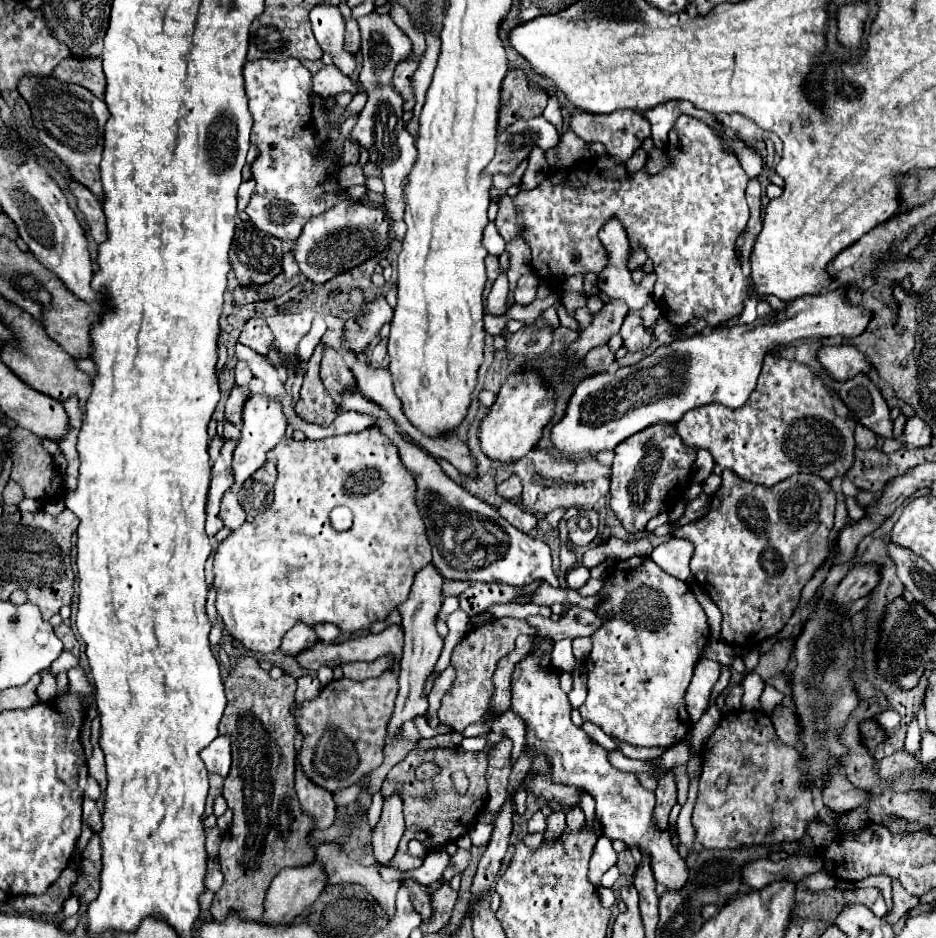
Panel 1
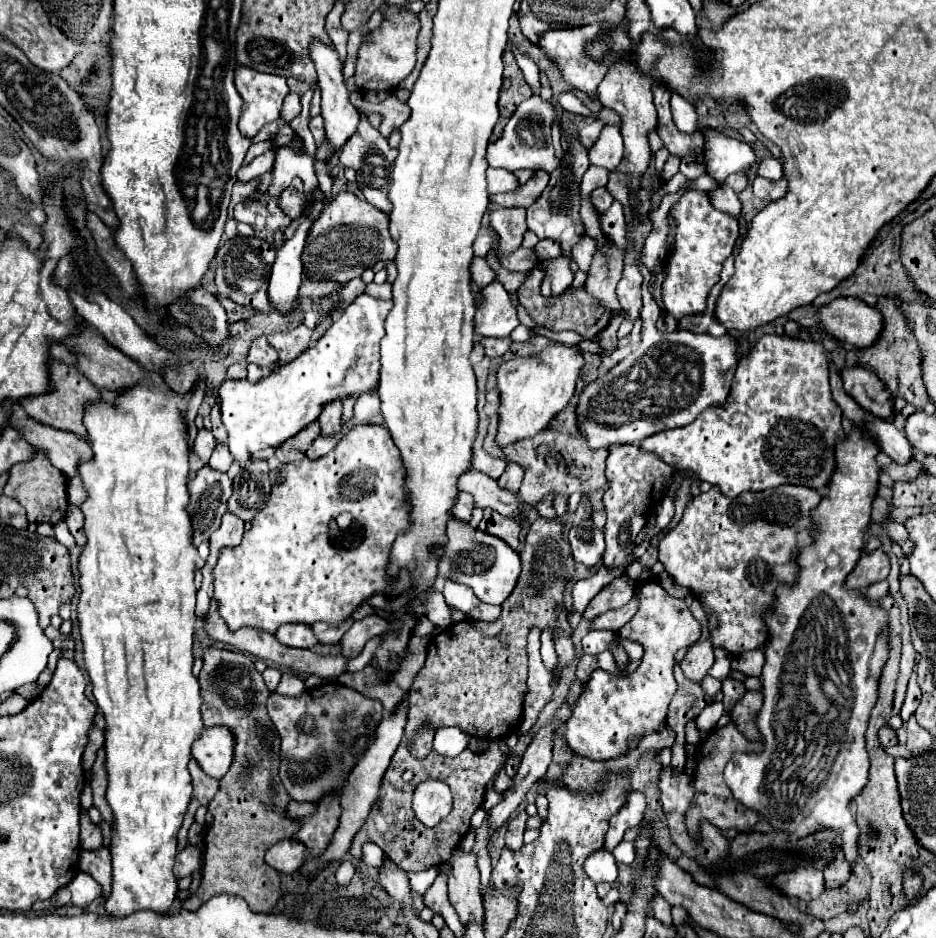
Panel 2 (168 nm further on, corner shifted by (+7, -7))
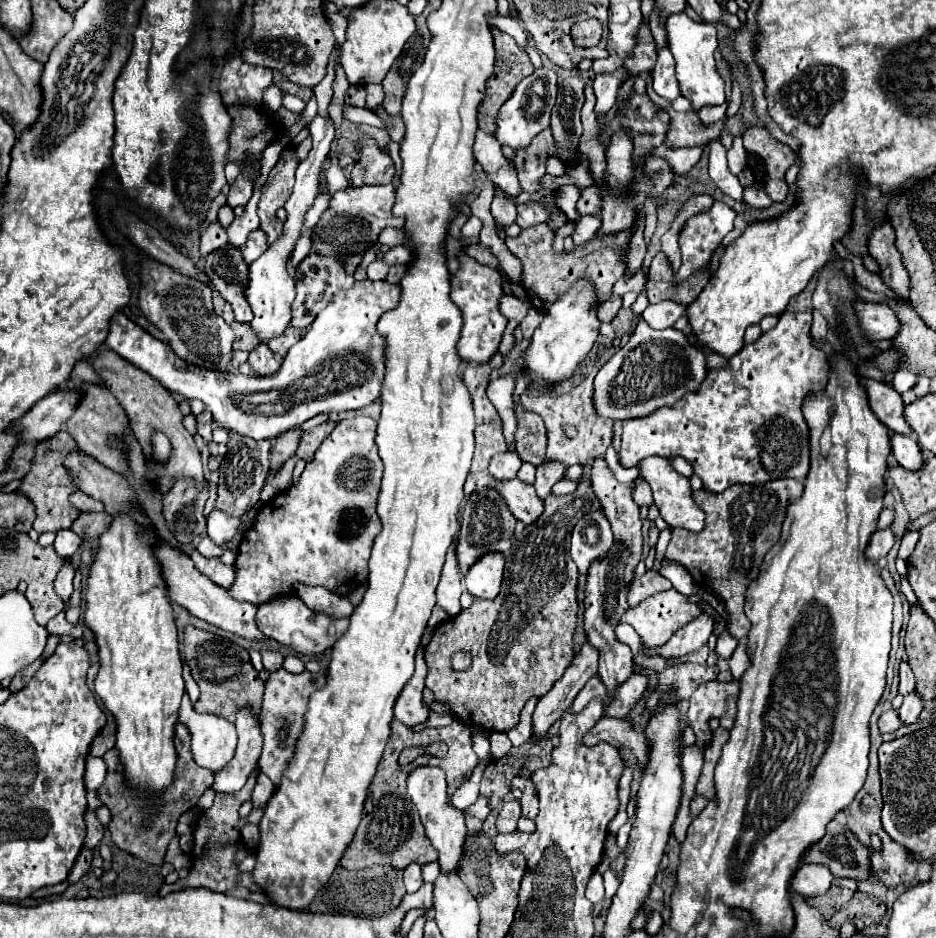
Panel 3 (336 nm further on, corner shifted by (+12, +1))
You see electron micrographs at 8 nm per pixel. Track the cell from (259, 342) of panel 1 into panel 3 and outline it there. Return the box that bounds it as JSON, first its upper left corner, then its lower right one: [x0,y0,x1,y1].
[249,343,281,375]

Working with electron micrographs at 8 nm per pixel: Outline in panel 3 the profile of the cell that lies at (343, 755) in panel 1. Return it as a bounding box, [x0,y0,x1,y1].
[259,669,327,785]

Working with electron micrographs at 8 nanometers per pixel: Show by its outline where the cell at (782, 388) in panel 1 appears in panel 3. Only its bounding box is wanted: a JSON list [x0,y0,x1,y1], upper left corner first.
[621,313,829,493]

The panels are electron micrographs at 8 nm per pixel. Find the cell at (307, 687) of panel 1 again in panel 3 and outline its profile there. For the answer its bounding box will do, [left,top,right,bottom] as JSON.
[261,651,285,671]

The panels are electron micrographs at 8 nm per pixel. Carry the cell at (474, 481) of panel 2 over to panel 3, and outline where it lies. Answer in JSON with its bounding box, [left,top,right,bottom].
[489,479,543,525]

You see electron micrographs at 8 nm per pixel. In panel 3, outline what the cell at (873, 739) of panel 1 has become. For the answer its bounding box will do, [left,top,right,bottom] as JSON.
[879,709,901,733]

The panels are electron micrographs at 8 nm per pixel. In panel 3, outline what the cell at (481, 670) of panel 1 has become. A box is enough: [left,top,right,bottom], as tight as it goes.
[425,481,599,733]

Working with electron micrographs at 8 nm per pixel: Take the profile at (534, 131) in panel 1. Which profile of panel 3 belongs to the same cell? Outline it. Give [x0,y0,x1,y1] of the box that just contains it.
[495,67,557,149]

